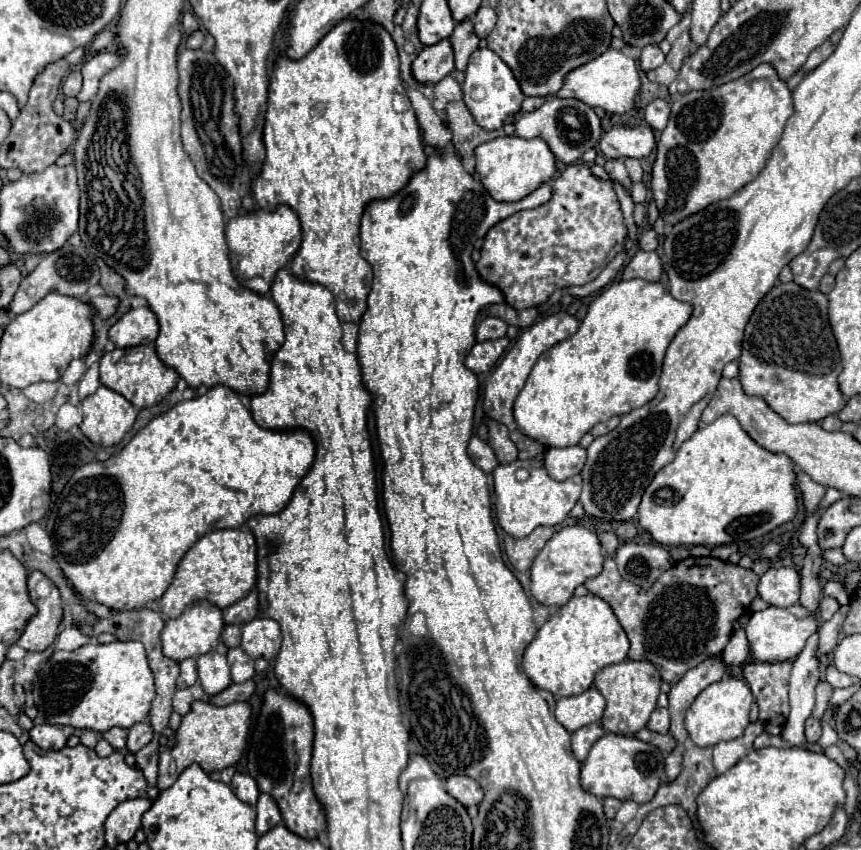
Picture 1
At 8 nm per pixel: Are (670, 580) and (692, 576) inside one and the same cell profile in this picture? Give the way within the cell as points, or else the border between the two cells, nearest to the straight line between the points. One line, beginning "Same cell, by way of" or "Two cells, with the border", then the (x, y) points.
Same cell, by way of (681, 579)

